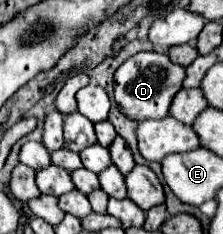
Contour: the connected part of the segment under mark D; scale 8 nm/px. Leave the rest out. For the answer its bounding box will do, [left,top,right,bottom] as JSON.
[113,51,185,121]

